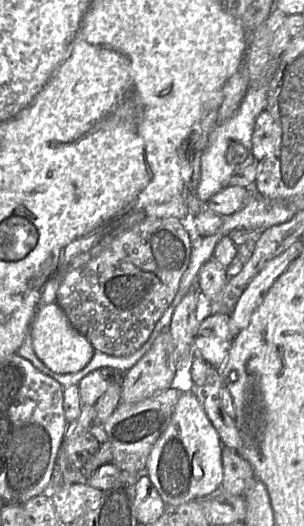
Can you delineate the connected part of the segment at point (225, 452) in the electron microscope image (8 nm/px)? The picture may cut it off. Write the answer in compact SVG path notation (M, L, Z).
M224 446L222 450L222 488L231 495L244 496L255 482L251 465L235 450Z

